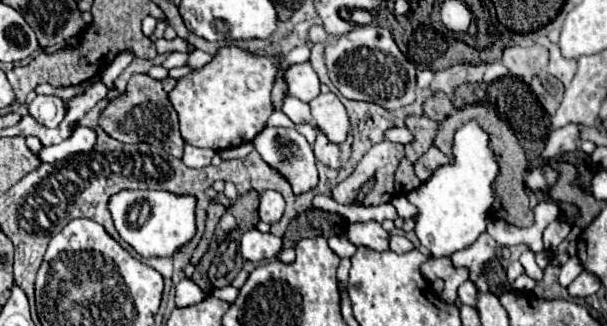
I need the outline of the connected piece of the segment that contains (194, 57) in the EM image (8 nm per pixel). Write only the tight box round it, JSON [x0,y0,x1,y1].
[188,49,212,69]

